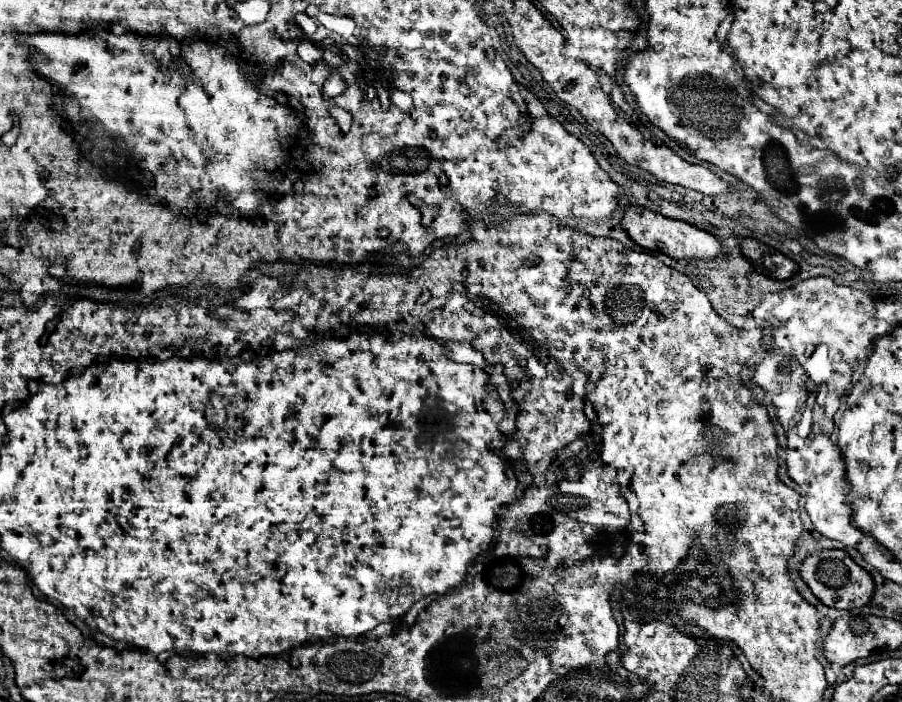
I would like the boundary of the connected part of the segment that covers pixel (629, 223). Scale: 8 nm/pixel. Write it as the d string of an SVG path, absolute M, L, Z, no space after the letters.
M632 206L626 210L626 216L622 218L622 228L630 234L630 238L642 246L642 248L648 248L648 250L656 250L656 252L662 252L670 258L694 258L694 260L714 260L714 258L720 258L722 256L722 244L720 240L706 232L706 230L700 230L684 220L670 220L662 214L656 214L652 210L646 210L646 208L638 208L638 206Z

